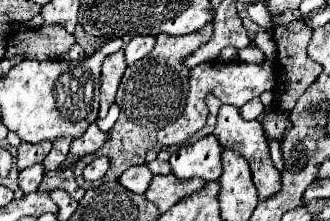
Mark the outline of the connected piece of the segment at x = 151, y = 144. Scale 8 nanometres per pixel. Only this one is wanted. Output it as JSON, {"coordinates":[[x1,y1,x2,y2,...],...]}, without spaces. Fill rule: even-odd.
{"coordinates":[[206,26,200,32,192,32,192,34,184,34,184,36,158,34,156,48,144,60,126,68,120,88,118,88,118,94,116,94,116,104,120,106,120,116,118,116,116,124,110,128,106,144,94,154,86,155,70,167,80,187,90,190,90,188,96,188,105,182,118,181,124,170,144,164,144,156,148,150,154,150,154,152,162,150,162,146,156,140,156,134,160,128,164,128,164,124,170,124,172,120,176,120,176,116,180,116,180,112,184,110,186,94,188,94,190,70,184,68,182,60,184,60,184,56,188,56,188,52,206,44,210,40,210,36,212,36,212,26],[100,156,110,158,108,172,99,181,86,182,82,176,83,169]]}

